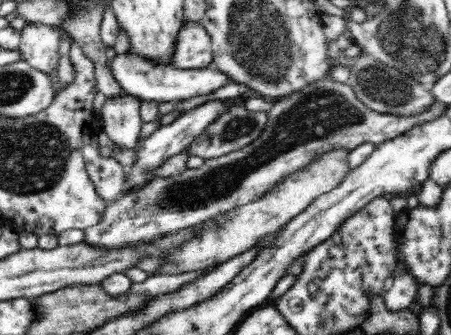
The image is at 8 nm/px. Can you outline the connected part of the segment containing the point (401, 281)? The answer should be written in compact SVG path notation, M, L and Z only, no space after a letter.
M399 267L393 280L381 294L387 312L401 312L409 309L416 300L417 288L414 278L404 272L404 268Z

